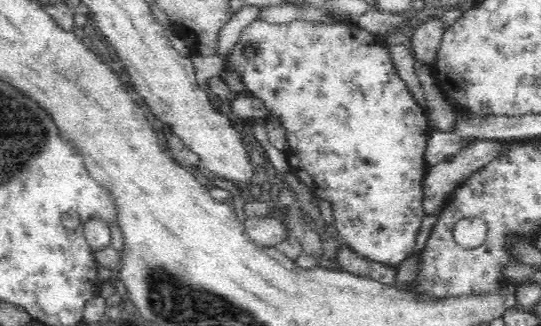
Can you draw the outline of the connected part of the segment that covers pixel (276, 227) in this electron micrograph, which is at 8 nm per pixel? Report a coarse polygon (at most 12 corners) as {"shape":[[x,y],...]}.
{"shape":[[247,218],[255,243],[275,248],[289,237],[285,221]]}

